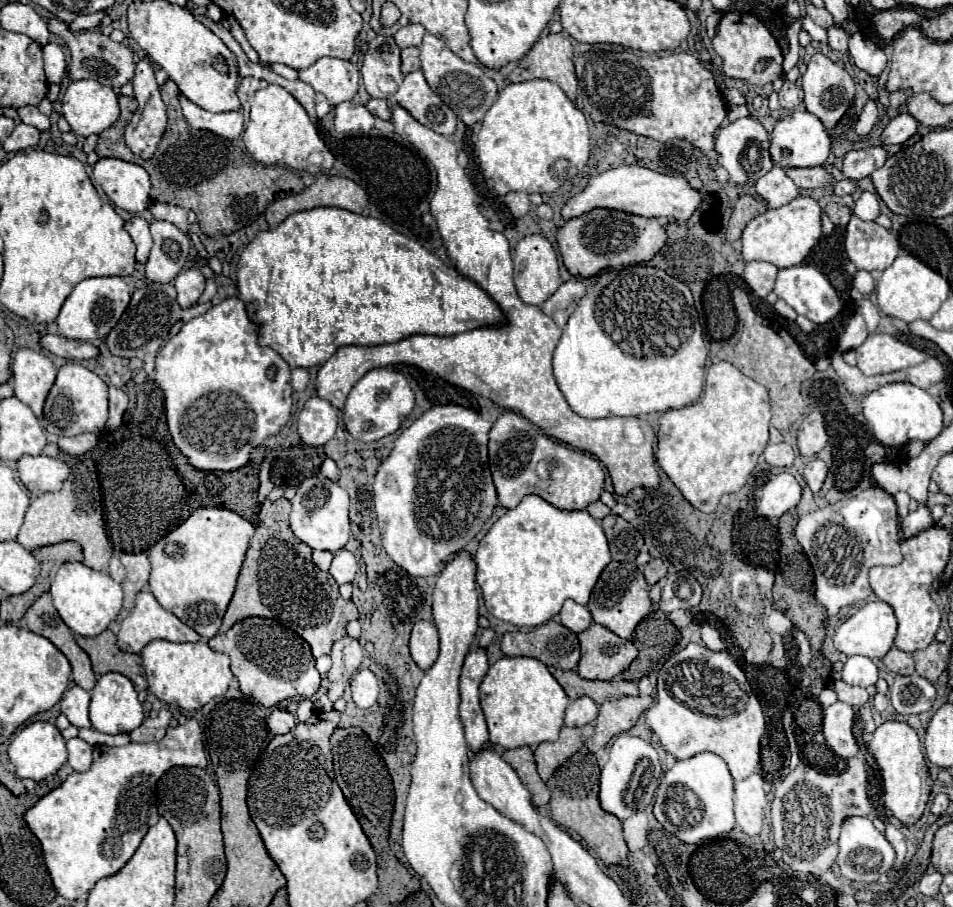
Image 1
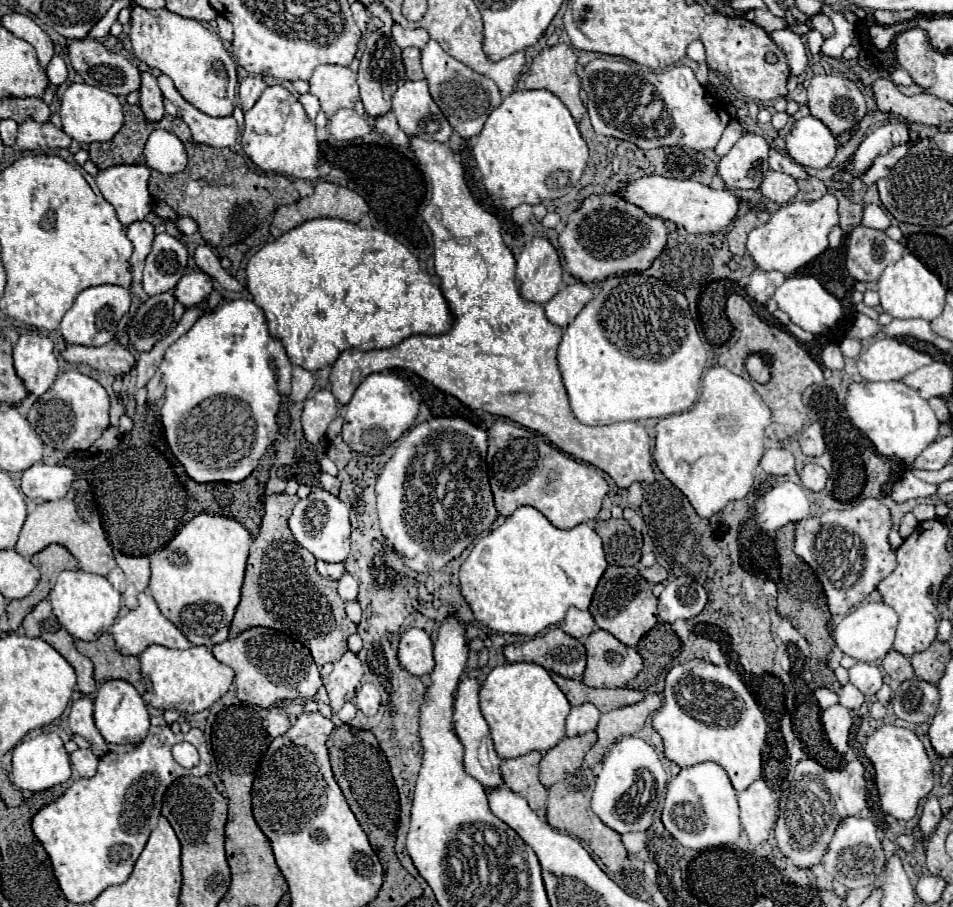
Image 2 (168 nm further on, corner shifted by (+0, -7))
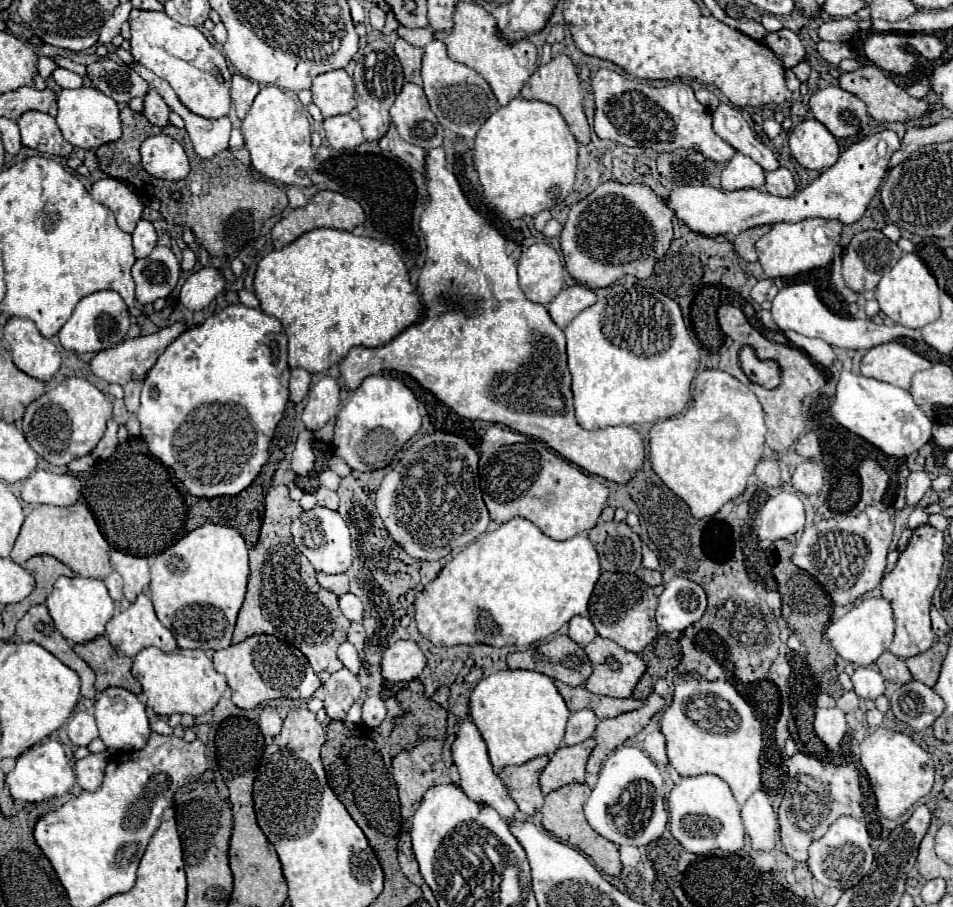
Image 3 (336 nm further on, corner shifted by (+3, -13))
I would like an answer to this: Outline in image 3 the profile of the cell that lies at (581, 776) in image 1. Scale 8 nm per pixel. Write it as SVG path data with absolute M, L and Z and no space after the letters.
M567 784L559 790L553 790L551 794L545 796L545 804L543 804L543 828L547 832L551 832L555 838L559 838L561 842L581 850L585 856L589 856L595 866L599 870L603 870L605 874L609 876L619 876L621 874L621 862L619 862L619 850L613 842L601 838L591 826L589 822L585 820L585 814L583 814L583 804L585 800L589 798L591 794L591 788L587 784Z

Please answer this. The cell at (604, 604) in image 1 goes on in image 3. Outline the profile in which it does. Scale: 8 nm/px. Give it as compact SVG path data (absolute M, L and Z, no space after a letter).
M601 572L589 602L589 618L597 628L597 634L617 642L619 646L635 654L641 654L643 648L657 638L655 610L657 598L653 594L653 588L635 574L621 572Z

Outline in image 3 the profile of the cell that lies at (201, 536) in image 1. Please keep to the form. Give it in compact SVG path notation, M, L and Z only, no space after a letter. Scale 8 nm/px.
M203 524L155 556L149 588L157 618L173 632L179 648L221 650L231 644L247 578L249 562L243 536L229 526Z

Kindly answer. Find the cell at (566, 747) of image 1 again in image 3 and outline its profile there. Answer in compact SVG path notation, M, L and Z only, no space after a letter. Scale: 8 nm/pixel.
M589 738L575 746L559 748L551 756L545 770L541 772L539 786L541 786L543 794L549 794L565 784L585 782L585 764L587 764L593 748L595 748L595 738Z

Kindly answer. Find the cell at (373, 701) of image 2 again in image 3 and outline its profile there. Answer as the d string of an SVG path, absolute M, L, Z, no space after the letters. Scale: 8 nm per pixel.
M377 696L377 698L367 698L363 704L363 724L369 728L377 728L387 716L387 708L385 702Z

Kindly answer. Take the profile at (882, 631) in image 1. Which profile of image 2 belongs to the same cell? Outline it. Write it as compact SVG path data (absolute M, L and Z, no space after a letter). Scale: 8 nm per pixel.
M868 602L864 606L858 606L848 616L844 616L844 620L834 628L832 636L836 646L844 654L856 658L858 662L876 662L882 660L892 650L896 626L898 626L898 616L890 606L886 606L884 602Z

